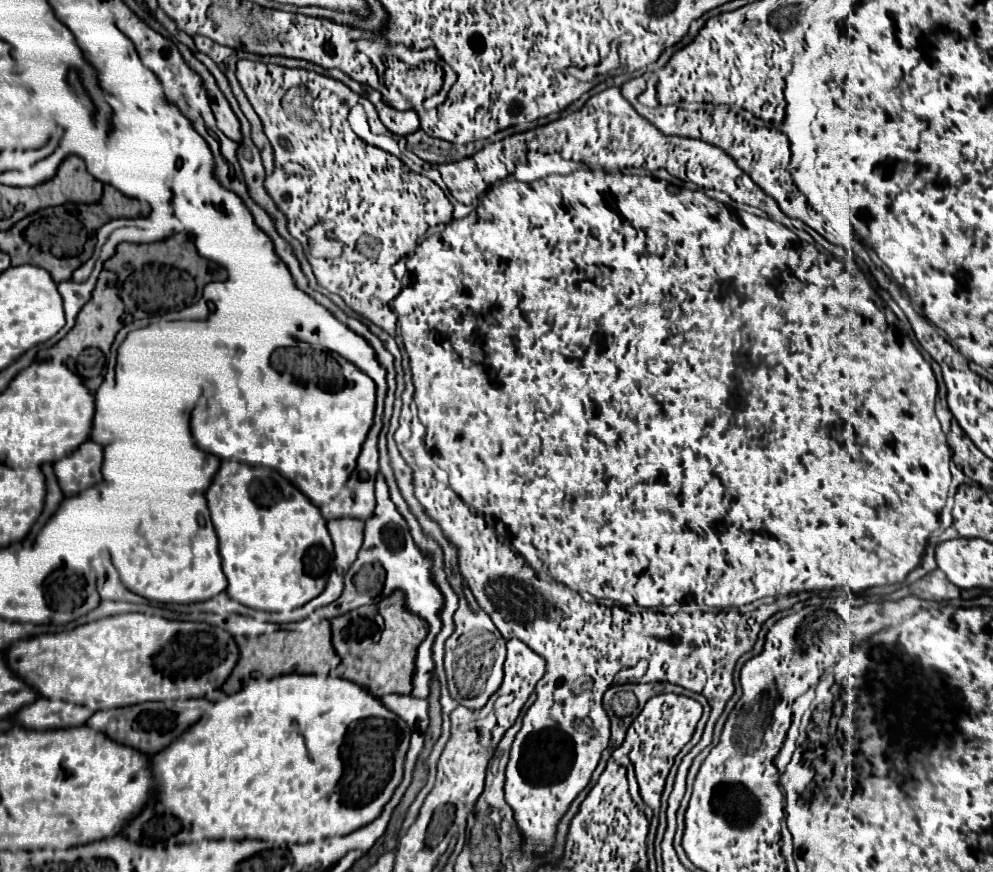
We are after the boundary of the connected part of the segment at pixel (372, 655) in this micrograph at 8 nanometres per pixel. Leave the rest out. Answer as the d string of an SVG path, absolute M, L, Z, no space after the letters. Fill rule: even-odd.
M400 590L376 604L332 618L332 644L336 654L342 658L338 676L366 686L374 696L380 698L386 694L410 694L416 650L426 634L426 620L408 612L404 592Z

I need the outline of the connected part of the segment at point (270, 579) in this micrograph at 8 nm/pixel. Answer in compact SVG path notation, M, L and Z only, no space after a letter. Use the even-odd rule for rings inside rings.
M226 460L222 462L220 472L214 476L210 488L206 490L206 500L220 540L222 570L228 578L226 592L230 598L258 610L284 612L304 606L324 590L334 558L326 520L322 518L320 510L284 476L280 476L272 468Z

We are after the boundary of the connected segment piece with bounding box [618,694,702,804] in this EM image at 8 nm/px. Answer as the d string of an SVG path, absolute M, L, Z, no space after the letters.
M660 694L646 702L644 710L628 728L626 740L618 748L618 752L630 758L638 778L640 796L646 804L660 804L664 782L674 764L674 758L690 742L700 716L702 716L702 706L696 700L678 694Z

